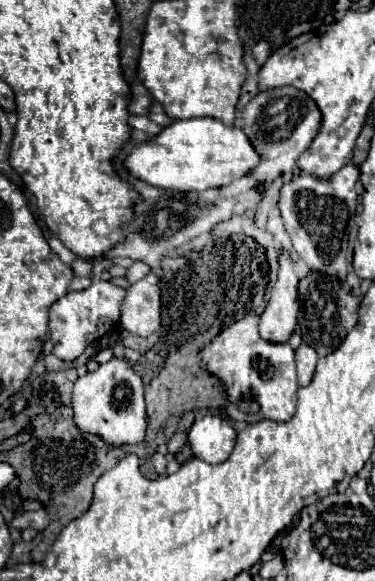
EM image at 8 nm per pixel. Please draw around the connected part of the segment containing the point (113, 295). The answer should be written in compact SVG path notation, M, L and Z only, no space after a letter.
M93 281L83 291L69 291L65 297L61 297L49 311L49 337L53 341L53 353L59 359L73 361L77 359L87 345L101 339L105 333L109 333L117 321L119 321L119 307L125 297L125 289L115 287L109 281Z

